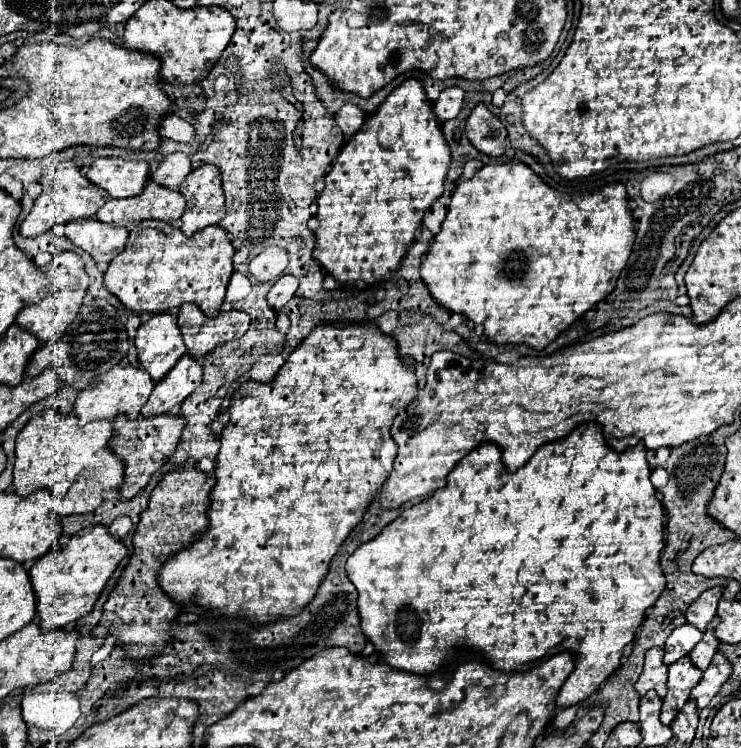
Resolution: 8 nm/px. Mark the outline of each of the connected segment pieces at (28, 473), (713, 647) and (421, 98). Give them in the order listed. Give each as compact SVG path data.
M56 410L34 416L16 438L16 464L14 464L14 488L18 496L30 496L36 490L44 492L46 506L58 516L80 515L94 512L102 504L102 492L120 488L124 480L124 468L120 458L108 448L112 436L110 420L94 420L86 426L78 426L76 416L62 416Z
M714 616L712 618L712 622L708 624L708 630L704 632L704 636L702 636L702 640L694 646L694 650L688 654L688 658L692 660L692 664L696 666L696 668L700 668L700 670L706 670L708 668L708 664L710 664L710 660L712 660L712 656L718 652L718 640L716 640L716 636L714 636L714 628L718 626L718 622L720 622L720 618L718 616Z
M414 78L404 80L386 98L378 112L366 118L360 132L342 146L336 162L332 164L332 170L326 176L326 186L316 200L318 228L314 232L314 260L340 284L354 286L362 280L366 286L374 286L390 280L392 272L398 270L402 256L414 242L414 234L420 228L424 212L432 206L436 198L442 196L448 168L450 148L446 146L422 82Z

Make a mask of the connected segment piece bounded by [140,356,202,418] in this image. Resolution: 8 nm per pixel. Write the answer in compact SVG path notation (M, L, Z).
M182 356L178 364L164 376L152 390L148 402L142 408L142 416L160 416L170 412L176 404L184 402L202 384L202 366L190 358Z

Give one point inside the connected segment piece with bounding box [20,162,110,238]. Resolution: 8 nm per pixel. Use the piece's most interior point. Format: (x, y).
(67, 195)

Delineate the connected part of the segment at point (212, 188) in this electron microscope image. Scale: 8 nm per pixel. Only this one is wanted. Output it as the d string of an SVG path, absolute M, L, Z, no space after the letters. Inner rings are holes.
M210 164L196 168L180 184L180 192L186 198L186 212L182 214L182 232L186 236L206 226L218 226L226 216L218 168Z

